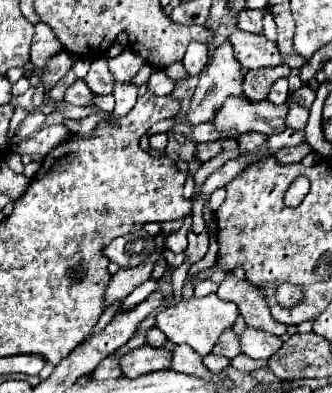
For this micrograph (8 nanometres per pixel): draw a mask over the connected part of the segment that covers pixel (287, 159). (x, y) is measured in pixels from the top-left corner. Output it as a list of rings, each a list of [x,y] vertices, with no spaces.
[[[300,143],[298,147],[286,147],[286,149],[280,149],[280,151],[276,153],[276,161],[282,163],[282,165],[298,163],[298,161],[302,161],[310,151],[312,151],[312,149],[310,149],[308,143]]]

